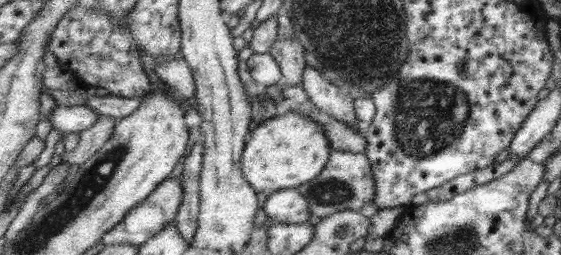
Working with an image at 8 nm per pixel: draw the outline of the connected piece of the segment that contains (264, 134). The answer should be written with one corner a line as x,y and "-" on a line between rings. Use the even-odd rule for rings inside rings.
289,110
284,115
267,118
249,135
241,169
249,183
257,189
262,202
277,191
293,189
311,181
328,162
329,139
317,121
309,119
303,111

